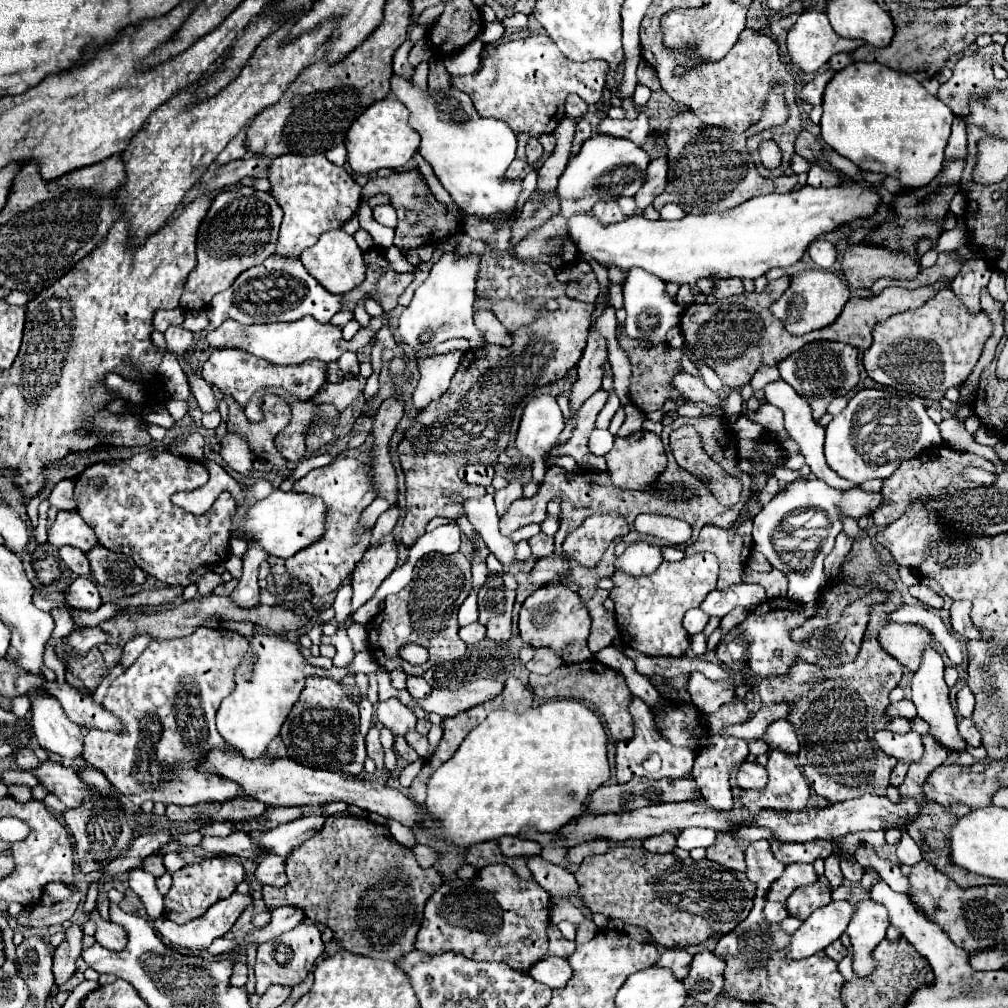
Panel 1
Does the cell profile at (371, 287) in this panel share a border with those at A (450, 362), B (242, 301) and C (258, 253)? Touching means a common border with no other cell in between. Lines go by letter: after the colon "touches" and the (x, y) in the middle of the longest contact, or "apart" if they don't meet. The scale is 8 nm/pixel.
A: apart
B: touches (341, 302)
C: apart

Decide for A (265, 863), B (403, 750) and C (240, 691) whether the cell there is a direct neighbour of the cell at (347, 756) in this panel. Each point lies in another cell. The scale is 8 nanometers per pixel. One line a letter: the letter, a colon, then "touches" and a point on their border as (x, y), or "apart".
A: apart
B: apart
C: touches (300, 694)

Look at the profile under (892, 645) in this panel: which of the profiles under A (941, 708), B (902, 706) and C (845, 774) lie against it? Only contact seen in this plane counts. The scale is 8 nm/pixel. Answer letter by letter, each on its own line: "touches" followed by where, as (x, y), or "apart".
A: touches (921, 656)
B: apart
C: touches (897, 661)

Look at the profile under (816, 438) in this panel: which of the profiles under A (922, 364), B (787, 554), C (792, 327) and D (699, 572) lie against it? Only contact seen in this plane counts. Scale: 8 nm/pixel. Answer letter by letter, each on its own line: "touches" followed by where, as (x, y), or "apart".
A: apart
B: touches (830, 485)
C: apart
D: apart

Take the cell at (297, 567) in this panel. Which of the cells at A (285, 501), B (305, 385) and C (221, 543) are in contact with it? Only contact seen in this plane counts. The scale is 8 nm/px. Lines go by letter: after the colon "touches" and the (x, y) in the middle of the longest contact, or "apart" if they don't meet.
A: touches (323, 521)
B: apart
C: apart

